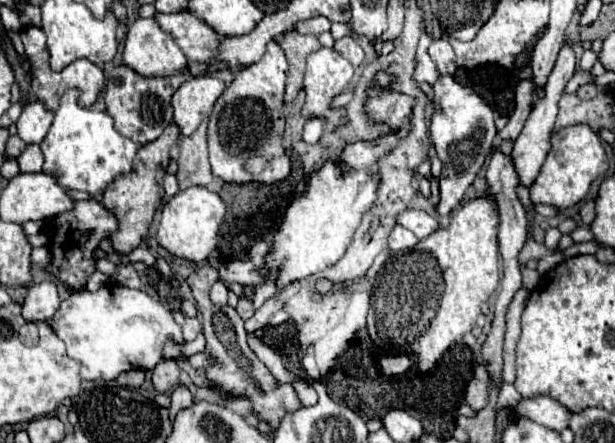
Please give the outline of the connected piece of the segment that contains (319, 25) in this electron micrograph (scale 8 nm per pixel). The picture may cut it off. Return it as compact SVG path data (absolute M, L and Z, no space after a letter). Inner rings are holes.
M324 16L310 18L310 20L306 20L306 22L298 22L296 30L298 30L300 34L316 34L316 36L318 36L318 34L330 30L330 20L324 18Z

